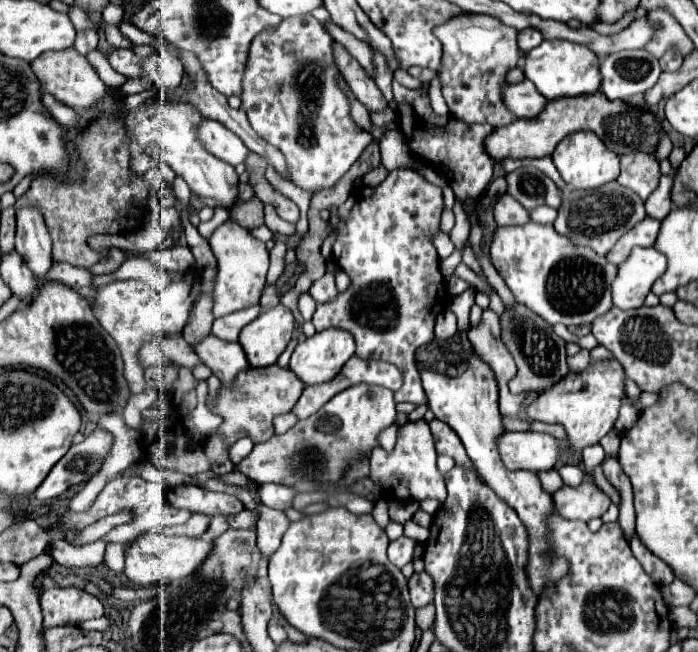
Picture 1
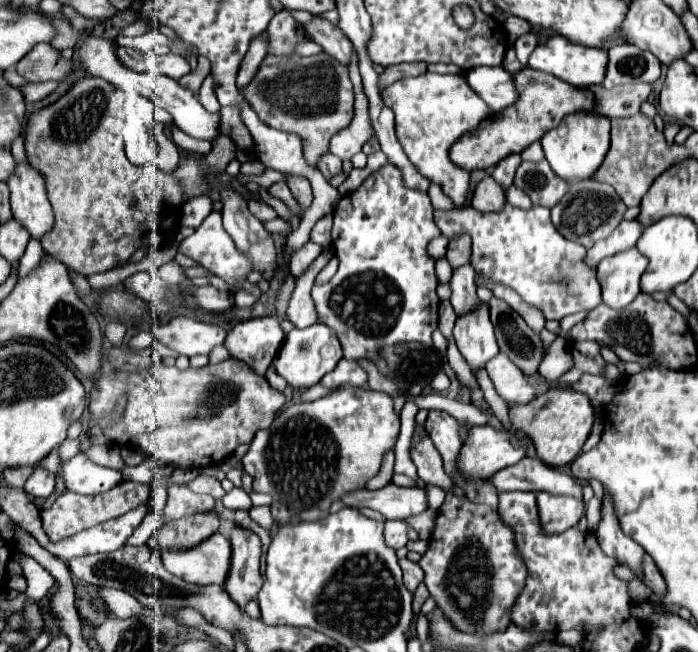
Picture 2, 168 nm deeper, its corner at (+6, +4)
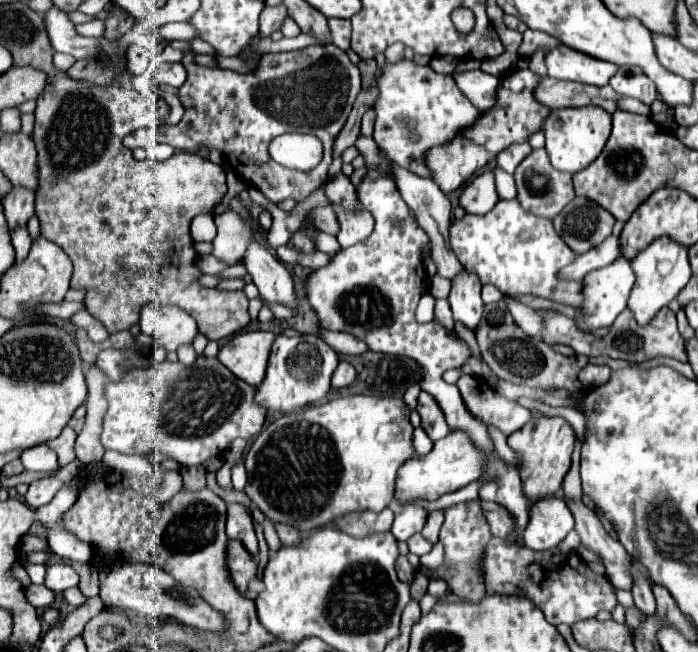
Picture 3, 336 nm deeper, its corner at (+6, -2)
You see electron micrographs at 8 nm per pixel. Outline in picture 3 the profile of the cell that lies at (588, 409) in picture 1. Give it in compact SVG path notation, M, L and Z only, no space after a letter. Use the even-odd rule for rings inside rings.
M542 417L538 421L526 423L520 431L508 437L508 445L520 457L520 477L522 491L534 503L536 499L556 495L562 487L562 479L570 469L572 451L574 451L576 435L566 419L562 417Z

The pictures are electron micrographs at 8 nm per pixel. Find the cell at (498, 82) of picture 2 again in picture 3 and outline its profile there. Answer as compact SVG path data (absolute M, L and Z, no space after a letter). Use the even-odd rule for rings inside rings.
M482 69L454 71L452 77L454 77L456 85L460 87L460 91L472 101L472 105L476 109L486 111L496 101L496 87L500 83L498 77L484 73Z

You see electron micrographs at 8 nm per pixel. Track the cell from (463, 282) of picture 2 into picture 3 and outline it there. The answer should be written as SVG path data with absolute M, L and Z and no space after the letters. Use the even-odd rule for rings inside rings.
M392 165L392 173L394 173L394 179L396 179L396 185L398 185L398 191L402 195L402 199L406 201L406 205L412 209L412 213L416 215L420 227L426 231L426 235L430 237L430 247L432 247L432 261L436 265L436 275L440 277L446 277L446 279L452 279L458 271L462 271L462 265L460 261L456 259L452 247L450 247L450 241L448 241L448 227L452 223L452 207L450 207L450 201L448 197L440 191L440 187L428 179L428 177L420 177L412 171L404 171L402 167L396 167Z

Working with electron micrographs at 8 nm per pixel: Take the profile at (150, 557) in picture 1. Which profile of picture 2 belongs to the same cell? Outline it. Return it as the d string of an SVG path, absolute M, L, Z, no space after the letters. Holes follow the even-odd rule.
M218 531L190 549L160 549L166 571L194 585L224 585L230 541Z

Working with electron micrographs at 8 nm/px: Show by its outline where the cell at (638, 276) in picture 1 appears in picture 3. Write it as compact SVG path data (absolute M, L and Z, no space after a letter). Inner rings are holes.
M618 257L614 263L610 263L608 267L602 267L602 269L596 269L592 273L588 273L584 279L582 279L582 295L584 295L584 301L582 301L582 307L576 317L574 317L574 323L580 331L584 333L594 333L596 329L600 327L608 327L614 323L614 319L626 309L626 303L628 303L628 295L632 291L632 285L634 285L634 271L632 271L632 265L628 259L624 257Z

